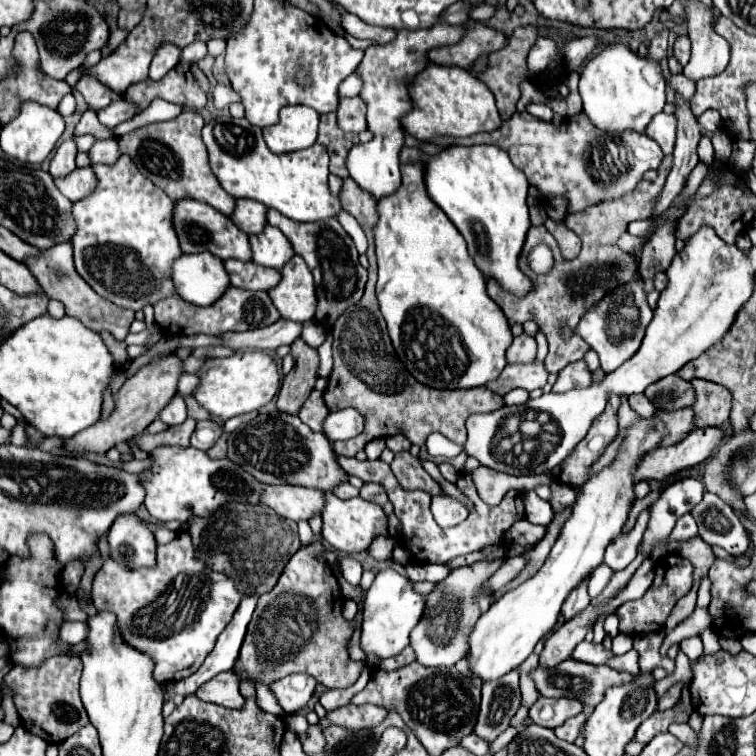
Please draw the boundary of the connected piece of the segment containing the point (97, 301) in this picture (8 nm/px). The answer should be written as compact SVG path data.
M57 243L53 247L41 251L37 257L29 257L25 261L25 265L35 275L35 279L41 283L43 291L47 293L47 297L59 299L65 305L67 315L77 317L85 327L89 327L93 331L103 331L103 329L109 331L117 341L123 341L127 337L129 325L133 323L135 313L131 309L121 309L121 307L109 303L109 301L105 301L81 277L77 277L77 271L73 267L71 243Z

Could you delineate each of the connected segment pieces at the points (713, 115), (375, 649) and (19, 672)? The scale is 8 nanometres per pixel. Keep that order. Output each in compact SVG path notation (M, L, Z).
M713 109L705 111L703 115L699 115L697 121L699 121L707 131L717 131L717 129L721 127L721 115L719 115L719 111L713 111Z
M387 567L381 569L373 581L373 585L365 591L363 601L363 625L361 625L361 647L365 653L375 653L381 659L393 657L401 653L409 645L411 629L421 621L425 611L425 595L413 589L413 583Z
M55 655L45 659L45 663L41 663L39 667L21 667L21 665L13 665L13 669L5 675L5 685L9 685L13 689L13 699L15 699L15 707L19 711L19 717L23 721L23 727L27 731L31 731L33 735L45 739L47 743L61 743L67 737L71 737L77 729L81 729L83 725L89 723L85 707L79 699L79 677L81 677L81 659L69 659L67 655Z

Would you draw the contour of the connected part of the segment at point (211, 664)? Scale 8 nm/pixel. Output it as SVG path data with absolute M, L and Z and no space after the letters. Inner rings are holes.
M255 595L243 597L239 609L235 611L235 615L229 623L229 627L225 627L225 631L217 637L217 643L215 643L211 655L205 659L203 667L197 673L193 673L191 677L177 681L173 691L169 693L169 699L173 699L175 695L187 697L187 695L195 693L197 687L201 687L205 681L209 681L215 673L221 673L221 671L235 667L237 655L239 655L239 649L241 649L241 643L243 643L243 637L245 637L245 631L247 631L247 625L251 621L255 605L257 605Z

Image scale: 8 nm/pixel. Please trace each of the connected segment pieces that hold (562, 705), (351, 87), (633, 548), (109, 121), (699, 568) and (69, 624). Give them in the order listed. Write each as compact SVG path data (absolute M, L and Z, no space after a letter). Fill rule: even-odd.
M539 697L533 707L529 709L529 717L533 723L541 727L559 727L569 717L575 717L583 711L583 703L577 703L577 699L547 699Z
M353 71L353 75L349 75L347 79L345 79L345 83L341 83L341 97L351 97L351 95L359 95L359 91L361 91L361 87L363 87L363 83L361 83L361 75L357 73L357 71Z
M645 509L639 517L637 517L637 523L631 531L619 535L605 551L605 559L603 563L609 565L613 571L621 571L625 569L635 557L637 557L637 545L641 543L641 537L643 537L643 531L647 527L647 519L649 519L649 511Z
M119 97L115 101L111 101L107 107L99 109L97 115L99 115L99 121L105 125L105 127L115 127L123 121L129 121L131 117L135 117L139 111L139 107L135 103L129 103L127 99Z
M693 537L689 541L671 541L669 551L679 553L681 557L689 559L695 567L695 577L699 577L699 575L705 577L709 565L715 561L711 547L701 537Z
M65 621L59 631L59 639L69 645L81 643L85 635L87 635L87 623L79 623L79 621Z

